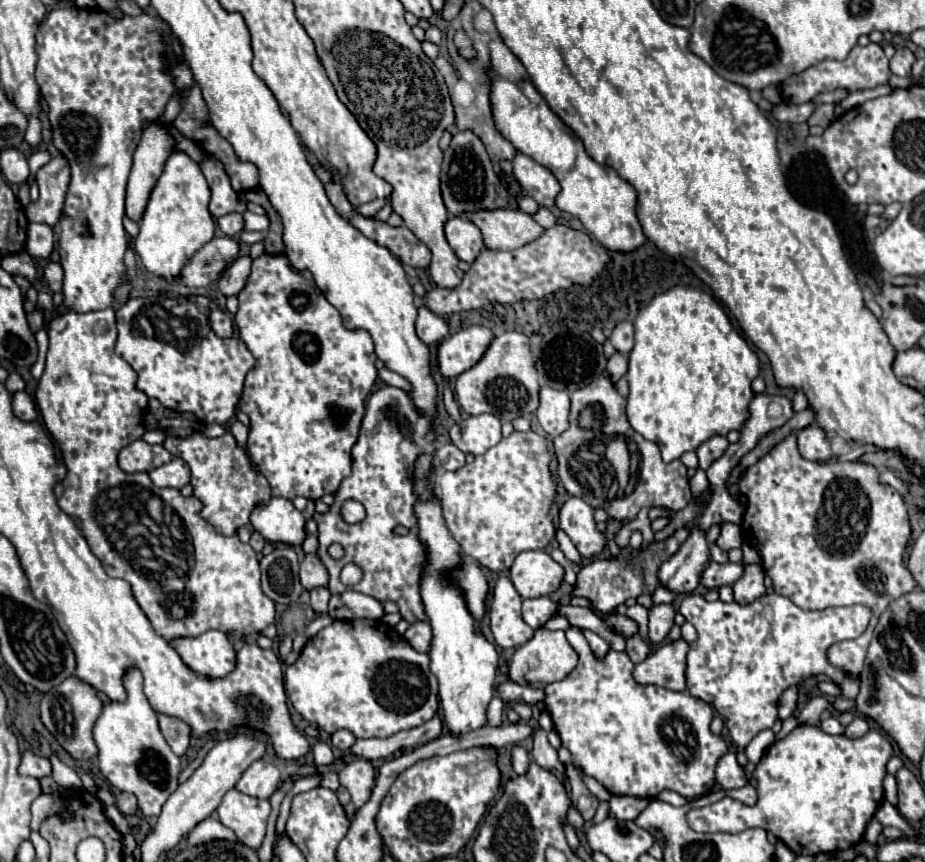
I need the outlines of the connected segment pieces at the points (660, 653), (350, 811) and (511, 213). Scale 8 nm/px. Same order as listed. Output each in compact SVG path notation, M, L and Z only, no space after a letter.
M685 640L669 642L635 664L633 678L637 684L655 684L667 690L685 690L685 656L689 644Z
M353 758L339 772L339 780L341 780L341 786L345 786L351 792L351 802L345 806L345 812L347 812L347 818L353 820L357 810L371 796L371 788L375 782L375 768L365 758Z
M511 208L475 210L467 212L467 218L481 230L489 250L515 250L533 242L543 232L529 214Z

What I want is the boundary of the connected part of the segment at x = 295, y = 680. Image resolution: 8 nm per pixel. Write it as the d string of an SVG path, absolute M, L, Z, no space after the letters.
M357 618L357 620L335 620L331 626L323 628L317 636L313 636L311 640L307 640L307 644L303 646L301 650L301 656L295 664L287 666L285 668L285 692L293 704L293 708L305 718L309 720L311 724L317 724L319 730L327 732L327 734L333 734L337 732L339 728L345 728L349 732L353 732L357 738L387 738L387 736L393 736L401 730L409 730L409 728L415 728L415 726L421 726L425 724L427 720L431 720L435 714L437 714L437 708L439 708L439 698L437 698L437 678L431 674L429 670L429 656L427 654L421 654L421 652L415 652L409 642L399 636L391 626L387 626L385 622L381 620L371 620L371 618Z

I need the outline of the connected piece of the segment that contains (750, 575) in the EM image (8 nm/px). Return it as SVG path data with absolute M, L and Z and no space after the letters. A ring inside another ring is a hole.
M753 562L753 564L745 564L743 576L733 584L733 592L735 592L735 602L749 602L755 600L757 596L765 594L765 586L763 586L763 578L765 572L761 568L761 564Z

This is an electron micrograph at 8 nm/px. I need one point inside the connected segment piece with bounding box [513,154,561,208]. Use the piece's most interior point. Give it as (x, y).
(537, 181)

